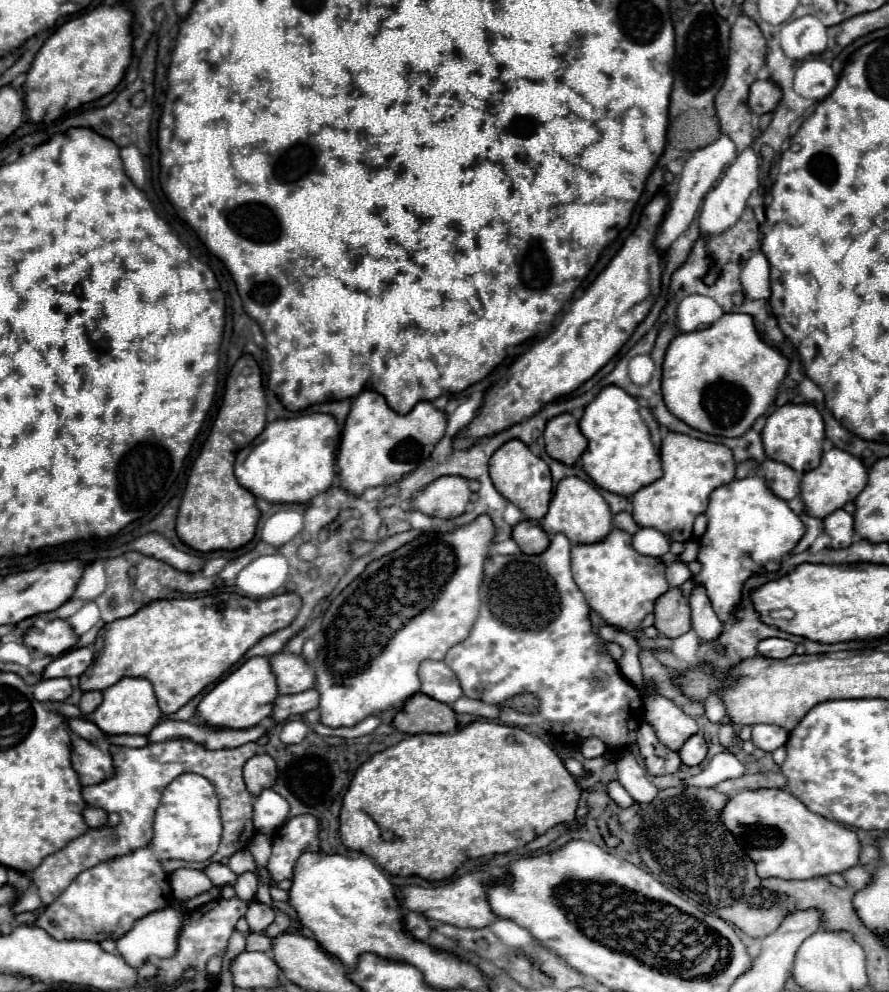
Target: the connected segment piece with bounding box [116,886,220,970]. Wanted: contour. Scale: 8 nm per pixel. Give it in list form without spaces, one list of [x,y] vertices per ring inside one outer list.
[[[214,886],[212,890],[202,892],[202,894],[194,896],[194,898],[190,898],[190,900],[182,902],[180,906],[174,906],[174,904],[172,904],[172,906],[166,906],[166,908],[162,908],[162,910],[150,912],[150,914],[146,914],[144,918],[136,920],[134,926],[132,926],[122,938],[116,940],[116,948],[118,948],[120,956],[124,958],[124,962],[126,962],[128,966],[132,966],[132,968],[136,968],[136,970],[138,970],[150,956],[156,956],[156,958],[170,958],[170,956],[174,956],[176,950],[178,950],[178,936],[180,936],[180,930],[182,930],[184,916],[186,916],[188,912],[198,910],[198,908],[204,906],[206,902],[216,900],[216,898],[220,898],[220,888]]]

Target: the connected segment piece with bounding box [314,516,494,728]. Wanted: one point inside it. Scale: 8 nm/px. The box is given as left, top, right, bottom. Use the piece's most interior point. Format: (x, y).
(407, 607)

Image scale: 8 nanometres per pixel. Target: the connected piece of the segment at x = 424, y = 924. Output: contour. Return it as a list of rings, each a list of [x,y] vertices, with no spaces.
[[[408,912],[404,916],[404,922],[406,922],[406,930],[418,938],[418,940],[428,940],[430,934],[432,934],[432,926],[428,924],[428,918],[424,914],[418,914],[418,912]]]

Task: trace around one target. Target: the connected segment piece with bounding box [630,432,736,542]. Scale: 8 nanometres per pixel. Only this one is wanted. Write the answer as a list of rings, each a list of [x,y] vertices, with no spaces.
[[[668,432],[662,440],[660,448],[662,470],[664,476],[650,486],[638,490],[632,500],[632,518],[640,528],[656,528],[666,534],[670,542],[688,542],[692,538],[692,524],[696,518],[688,518],[688,514],[698,516],[706,512],[710,494],[734,480],[736,462],[732,450],[724,444],[698,440],[686,434]]]

